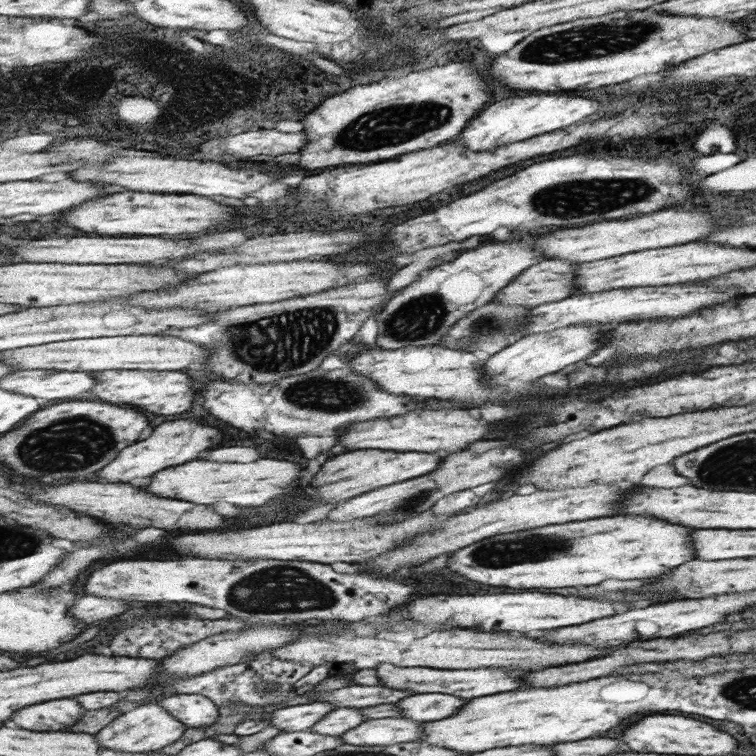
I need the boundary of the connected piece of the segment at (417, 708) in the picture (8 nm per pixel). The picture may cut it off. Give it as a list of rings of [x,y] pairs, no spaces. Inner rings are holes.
[[[415,693],[399,700],[401,716],[423,724],[445,720],[467,706],[469,700],[443,693]]]

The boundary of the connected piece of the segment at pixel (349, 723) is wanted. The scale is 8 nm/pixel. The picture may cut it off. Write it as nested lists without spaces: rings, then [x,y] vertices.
[[[339,707],[337,710],[325,714],[325,718],[309,729],[309,731],[339,737],[358,728],[363,722],[366,722],[367,719],[360,708]]]

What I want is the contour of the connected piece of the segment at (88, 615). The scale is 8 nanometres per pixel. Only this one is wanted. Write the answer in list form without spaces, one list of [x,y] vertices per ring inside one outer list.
[[[85,595],[78,600],[71,612],[78,620],[83,620],[86,624],[89,624],[98,620],[118,617],[129,612],[131,608],[133,608],[133,604],[125,600]]]

